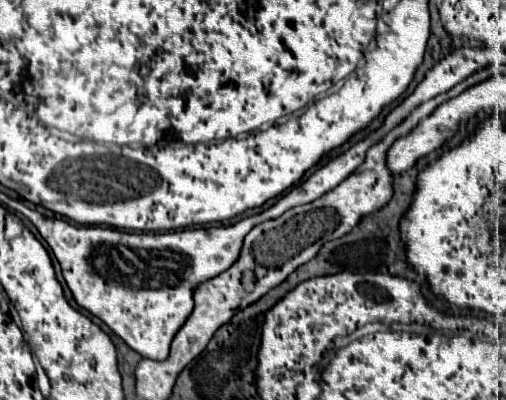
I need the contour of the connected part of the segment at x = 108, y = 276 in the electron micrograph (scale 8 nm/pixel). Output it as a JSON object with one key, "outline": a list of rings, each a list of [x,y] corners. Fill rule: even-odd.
{"outline":[[[460,48],[440,60],[426,78],[418,84],[418,88],[388,116],[380,130],[372,132],[366,140],[352,146],[348,152],[336,156],[320,170],[316,170],[306,182],[292,188],[286,196],[282,196],[272,208],[248,216],[232,226],[216,226],[216,228],[196,228],[182,232],[164,232],[164,234],[144,234],[144,232],[122,232],[104,226],[74,226],[62,218],[46,218],[34,210],[28,210],[20,204],[18,212],[22,212],[42,234],[42,238],[52,248],[56,260],[62,266],[62,276],[76,300],[78,306],[86,308],[90,314],[98,316],[110,330],[114,330],[132,350],[150,360],[166,360],[170,354],[170,344],[176,330],[182,328],[188,314],[194,310],[194,290],[218,276],[222,270],[228,270],[242,252],[242,244],[246,234],[266,222],[282,216],[286,210],[308,204],[328,190],[336,188],[346,176],[350,176],[366,158],[370,146],[378,144],[390,130],[394,130],[402,120],[410,116],[410,112],[426,100],[448,92],[474,72],[488,66],[488,50],[482,48]]]}

